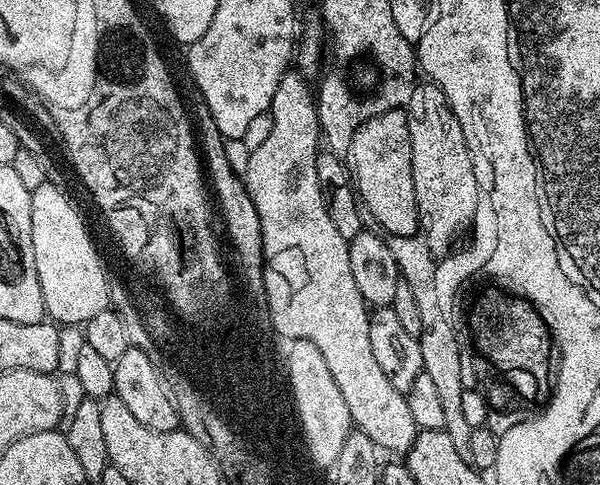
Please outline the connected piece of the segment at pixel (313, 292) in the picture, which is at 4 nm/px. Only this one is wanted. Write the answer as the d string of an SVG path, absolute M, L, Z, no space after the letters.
M296 69L288 70L282 81L278 81L270 108L274 129L270 129L270 137L266 137L266 141L252 151L250 165L246 165L246 173L242 176L245 189L249 191L250 200L254 201L258 217L261 218L265 287L272 325L275 334L285 335L285 340L305 339L318 345L318 353L326 357L326 365L330 365L330 373L334 381L338 381L342 397L346 397L346 409L350 409L353 424L368 435L377 448L406 453L412 447L418 429L414 425L414 417L410 417L406 396L398 393L394 385L386 381L386 373L382 373L370 349L370 308L362 293L358 293L358 285L354 285L348 240L338 233L338 229L334 229L334 221L330 221L328 206L318 181L316 142L321 142L322 132L320 115L316 111L317 100L308 83L309 80Z

